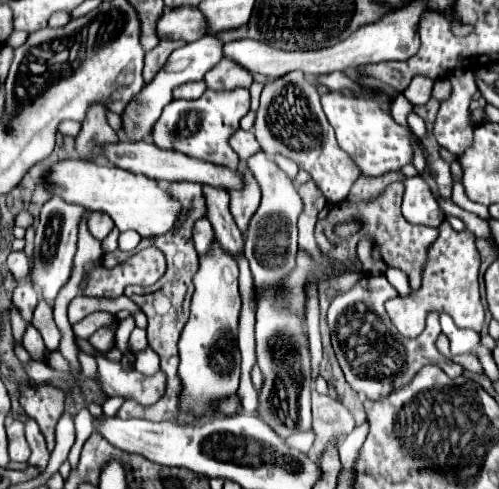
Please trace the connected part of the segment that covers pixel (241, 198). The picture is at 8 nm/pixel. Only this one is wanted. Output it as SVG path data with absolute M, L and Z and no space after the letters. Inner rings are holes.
M244 167L244 177L248 179L244 189L228 191L228 195L230 195L230 211L232 211L232 217L234 217L234 221L236 221L236 225L238 225L238 229L242 233L246 233L248 221L250 221L252 213L256 213L256 209L260 205L260 187L258 187L254 175L248 171L248 167Z

